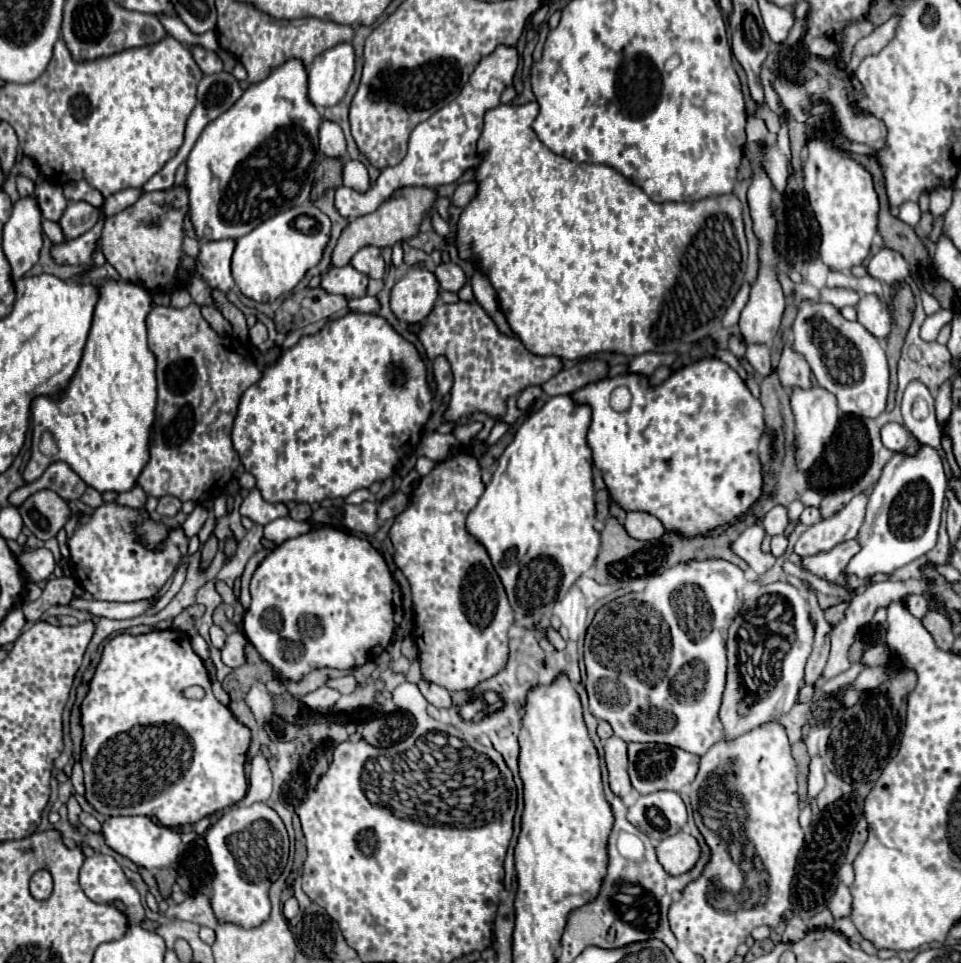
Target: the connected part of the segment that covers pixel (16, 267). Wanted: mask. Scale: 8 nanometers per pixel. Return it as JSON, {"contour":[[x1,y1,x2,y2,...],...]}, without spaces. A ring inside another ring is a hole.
{"contour":[[21,196,13,204,13,212,3,230,3,252,11,262,13,280,19,280,39,260,43,246,41,230,43,214,35,196]]}

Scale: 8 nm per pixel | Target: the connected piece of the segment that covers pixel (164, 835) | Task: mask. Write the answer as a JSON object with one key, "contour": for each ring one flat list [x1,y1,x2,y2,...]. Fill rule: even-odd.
{"contour":[[113,816,103,822,103,836,107,844,129,858,133,864,143,866,147,870,159,870,167,868,177,860,179,846,181,846,181,834,173,828,159,826,149,816]]}

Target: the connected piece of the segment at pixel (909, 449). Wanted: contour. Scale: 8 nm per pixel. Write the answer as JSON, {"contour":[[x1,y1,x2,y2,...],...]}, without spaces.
{"contour":[[889,422,881,428,881,442,891,452,903,452,905,456,915,456,915,452,919,452,919,440,907,426,897,422]]}

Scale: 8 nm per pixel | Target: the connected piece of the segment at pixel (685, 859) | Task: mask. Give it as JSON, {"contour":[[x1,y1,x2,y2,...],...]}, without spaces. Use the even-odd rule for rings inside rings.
{"contour":[[677,832,675,836,669,836,657,844,657,858,673,876,691,870,699,860,699,852,699,844,689,832]]}

